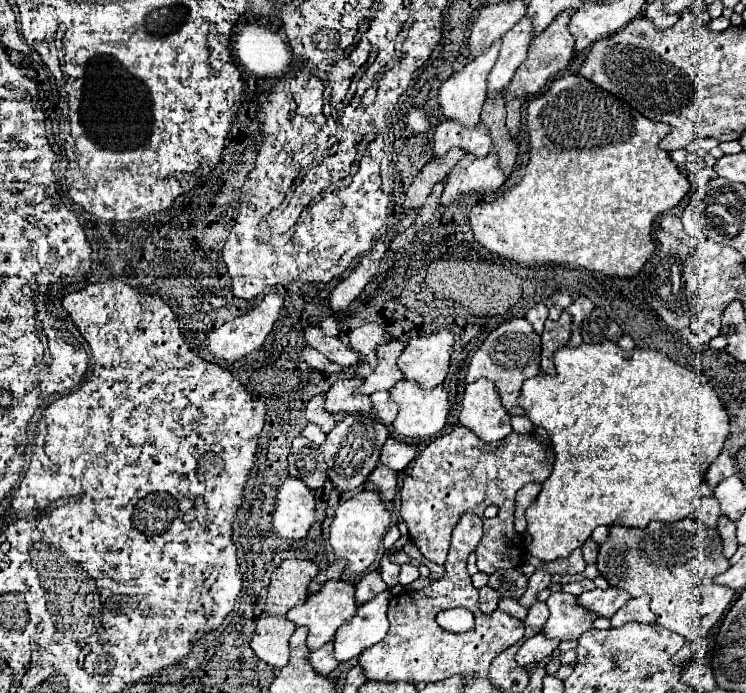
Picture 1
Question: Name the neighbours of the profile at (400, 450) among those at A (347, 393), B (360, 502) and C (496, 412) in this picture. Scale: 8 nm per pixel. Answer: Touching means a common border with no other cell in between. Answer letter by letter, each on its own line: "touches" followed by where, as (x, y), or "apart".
A: apart
B: apart
C: apart

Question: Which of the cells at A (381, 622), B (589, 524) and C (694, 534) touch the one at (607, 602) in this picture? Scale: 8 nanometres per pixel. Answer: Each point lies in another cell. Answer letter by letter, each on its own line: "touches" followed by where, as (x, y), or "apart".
A: apart
B: apart
C: touches (622, 588)

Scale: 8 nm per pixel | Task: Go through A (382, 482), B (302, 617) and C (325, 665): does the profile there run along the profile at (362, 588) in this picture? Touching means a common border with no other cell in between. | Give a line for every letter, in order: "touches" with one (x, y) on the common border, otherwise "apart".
A: apart
B: touches (354, 595)
C: apart

